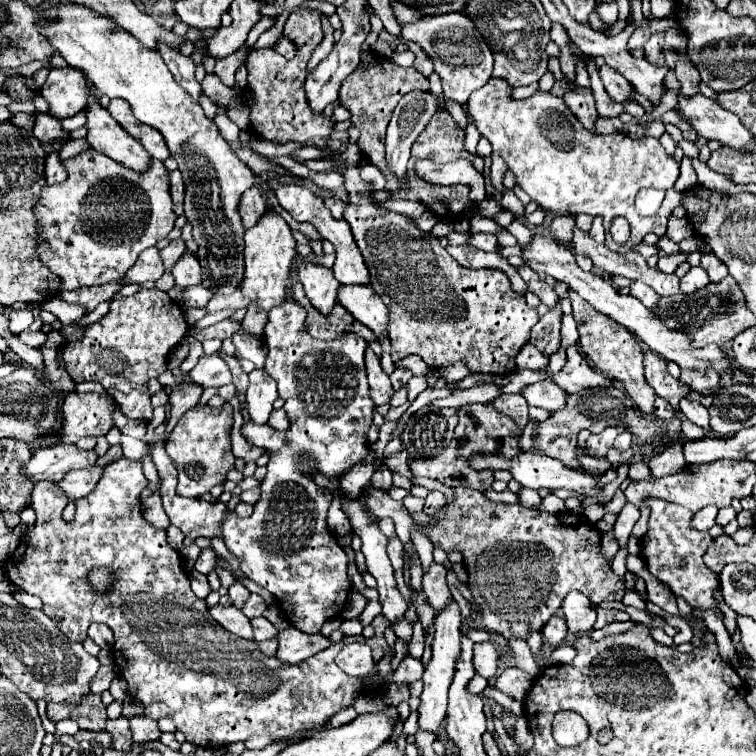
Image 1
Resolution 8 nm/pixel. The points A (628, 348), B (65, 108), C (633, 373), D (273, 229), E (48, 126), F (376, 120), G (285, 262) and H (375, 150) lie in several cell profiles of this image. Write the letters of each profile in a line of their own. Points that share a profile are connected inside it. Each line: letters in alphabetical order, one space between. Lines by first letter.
A C
B
D G
E
F H

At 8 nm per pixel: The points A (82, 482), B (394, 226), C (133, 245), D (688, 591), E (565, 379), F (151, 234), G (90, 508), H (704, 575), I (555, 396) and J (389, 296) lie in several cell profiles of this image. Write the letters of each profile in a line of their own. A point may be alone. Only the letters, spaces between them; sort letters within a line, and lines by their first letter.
A
B J
C F
D H
E
G
I

